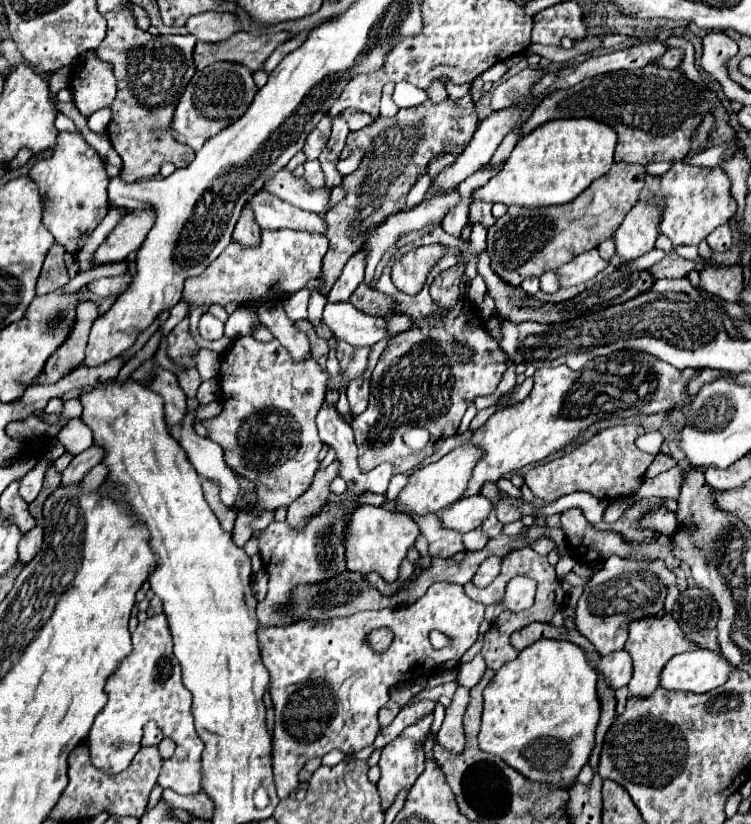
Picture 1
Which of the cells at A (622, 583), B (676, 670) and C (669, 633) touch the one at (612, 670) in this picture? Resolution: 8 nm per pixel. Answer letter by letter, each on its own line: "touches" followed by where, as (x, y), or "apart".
A: touches (612, 651)
B: apart
C: touches (631, 663)

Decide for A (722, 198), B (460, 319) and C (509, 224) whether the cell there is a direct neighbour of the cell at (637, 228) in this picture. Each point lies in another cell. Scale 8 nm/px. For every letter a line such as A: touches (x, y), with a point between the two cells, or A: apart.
A: touches (659, 224)
B: apart
C: touches (624, 217)

